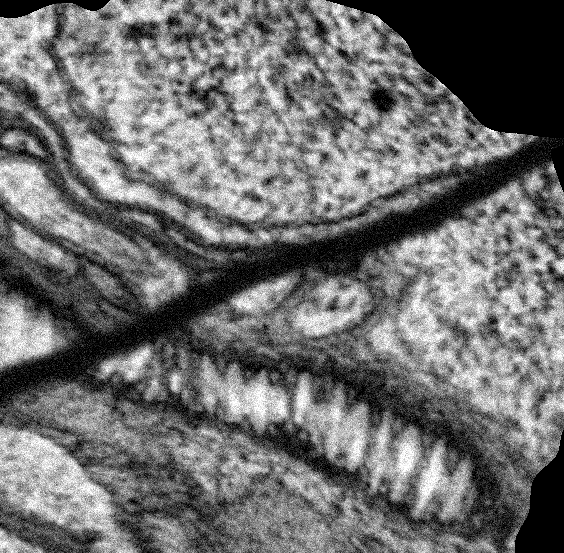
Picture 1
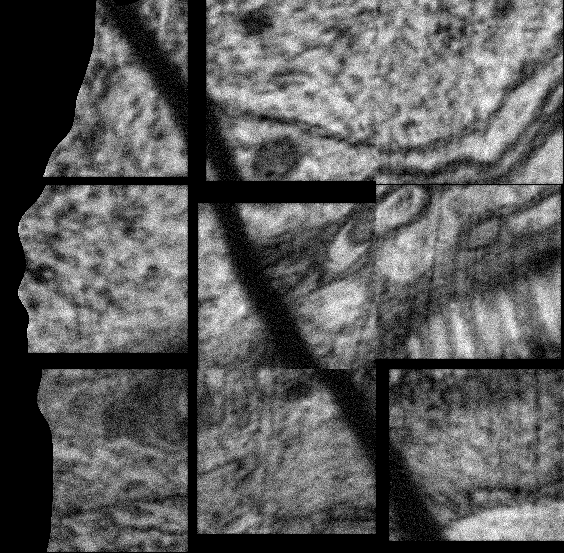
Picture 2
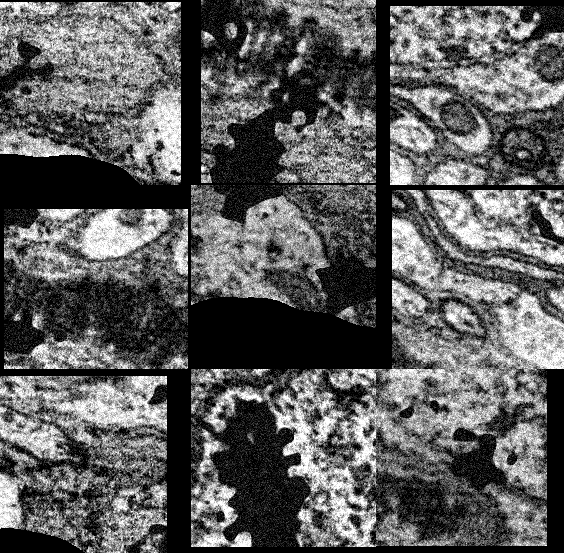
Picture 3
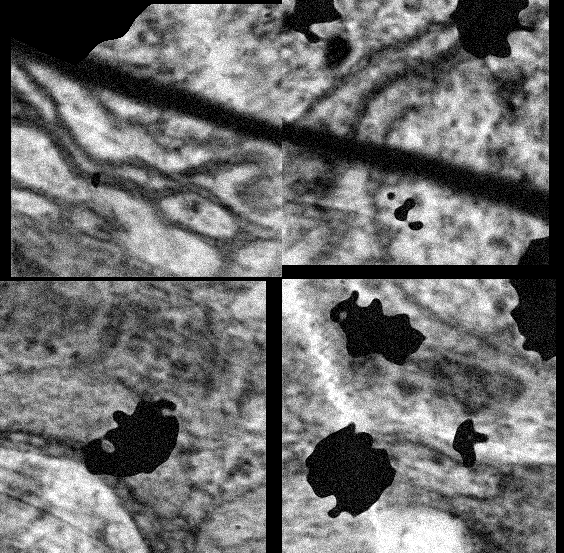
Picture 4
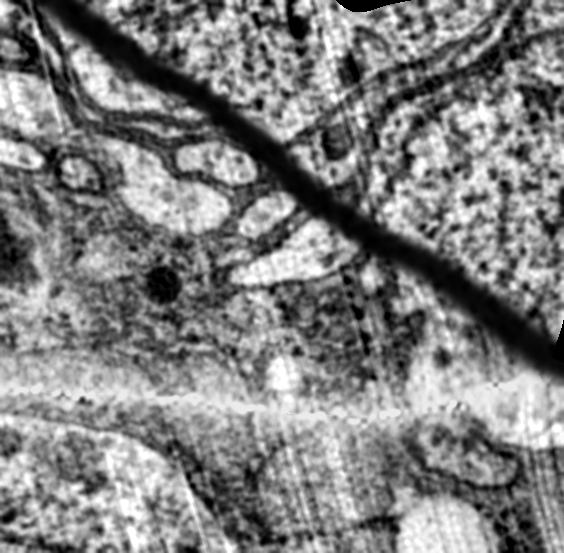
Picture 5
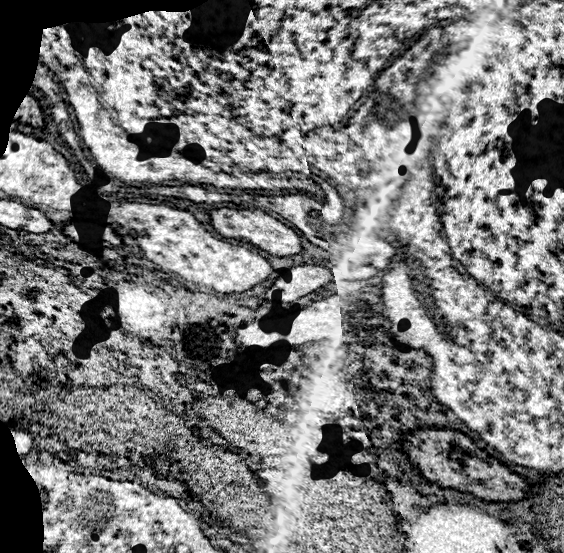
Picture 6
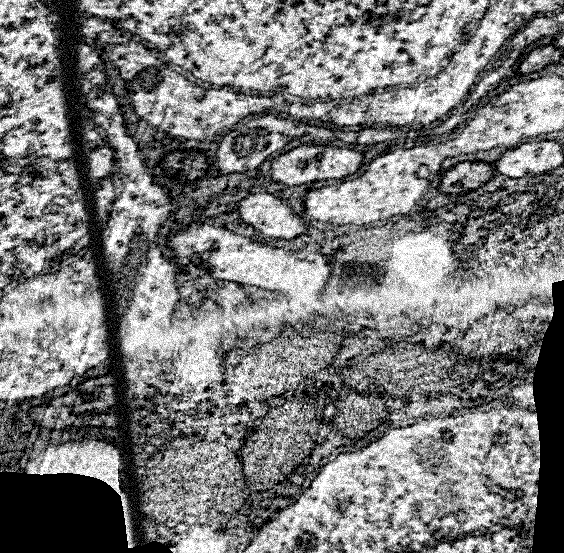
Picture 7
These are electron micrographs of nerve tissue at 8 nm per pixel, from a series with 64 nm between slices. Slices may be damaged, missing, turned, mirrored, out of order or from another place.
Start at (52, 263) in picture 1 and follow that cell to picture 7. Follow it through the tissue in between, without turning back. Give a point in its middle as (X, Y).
(532, 159)

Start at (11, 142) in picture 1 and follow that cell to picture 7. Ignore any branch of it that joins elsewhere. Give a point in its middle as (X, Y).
(542, 57)

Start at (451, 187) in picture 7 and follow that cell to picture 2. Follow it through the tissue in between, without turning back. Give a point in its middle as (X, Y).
(484, 233)

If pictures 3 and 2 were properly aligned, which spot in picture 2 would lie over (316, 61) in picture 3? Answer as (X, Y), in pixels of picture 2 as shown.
(445, 342)

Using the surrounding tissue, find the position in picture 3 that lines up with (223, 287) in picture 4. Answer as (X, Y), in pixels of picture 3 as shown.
(39, 225)

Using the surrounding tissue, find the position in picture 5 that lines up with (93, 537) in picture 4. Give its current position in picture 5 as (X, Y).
(144, 503)

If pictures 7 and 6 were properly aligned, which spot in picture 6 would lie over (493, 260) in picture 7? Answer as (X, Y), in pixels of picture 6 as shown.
(65, 300)

